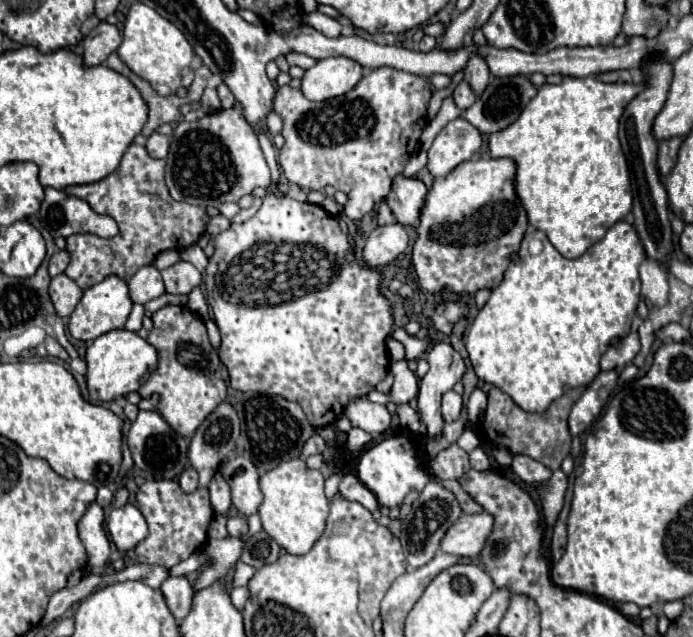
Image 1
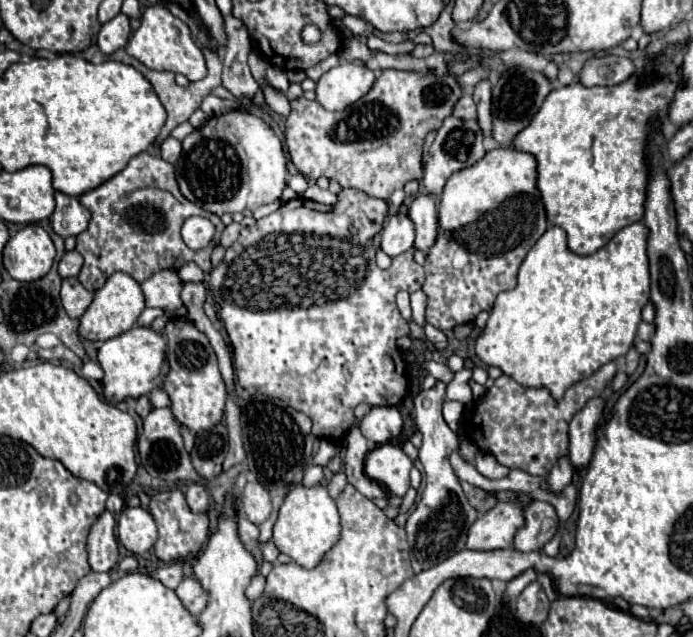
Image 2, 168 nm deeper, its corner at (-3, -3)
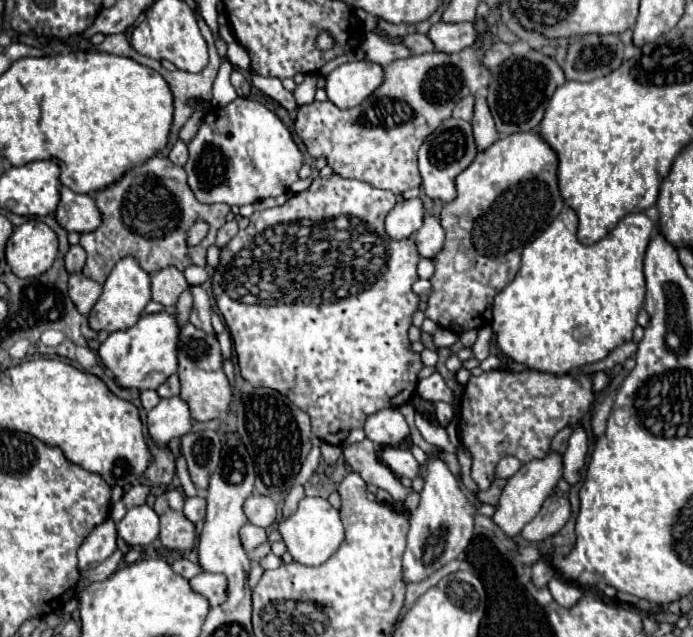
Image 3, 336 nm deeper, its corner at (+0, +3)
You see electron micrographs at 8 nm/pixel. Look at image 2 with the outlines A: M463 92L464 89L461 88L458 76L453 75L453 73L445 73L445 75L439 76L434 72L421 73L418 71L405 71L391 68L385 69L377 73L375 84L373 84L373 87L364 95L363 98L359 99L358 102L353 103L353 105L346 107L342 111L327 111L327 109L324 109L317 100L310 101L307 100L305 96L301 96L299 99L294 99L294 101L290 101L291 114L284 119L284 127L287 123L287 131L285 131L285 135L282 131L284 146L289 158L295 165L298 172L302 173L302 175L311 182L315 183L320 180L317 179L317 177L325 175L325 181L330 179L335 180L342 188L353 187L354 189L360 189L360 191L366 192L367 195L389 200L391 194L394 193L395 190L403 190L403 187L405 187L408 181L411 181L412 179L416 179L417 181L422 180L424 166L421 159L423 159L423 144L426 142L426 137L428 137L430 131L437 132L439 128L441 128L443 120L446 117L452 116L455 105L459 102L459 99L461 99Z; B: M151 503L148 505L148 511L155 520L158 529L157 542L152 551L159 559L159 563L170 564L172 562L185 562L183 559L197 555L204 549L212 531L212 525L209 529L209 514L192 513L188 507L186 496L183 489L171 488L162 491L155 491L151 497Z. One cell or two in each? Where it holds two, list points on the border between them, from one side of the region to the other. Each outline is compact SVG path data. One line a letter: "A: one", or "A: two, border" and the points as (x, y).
A: one
B: one

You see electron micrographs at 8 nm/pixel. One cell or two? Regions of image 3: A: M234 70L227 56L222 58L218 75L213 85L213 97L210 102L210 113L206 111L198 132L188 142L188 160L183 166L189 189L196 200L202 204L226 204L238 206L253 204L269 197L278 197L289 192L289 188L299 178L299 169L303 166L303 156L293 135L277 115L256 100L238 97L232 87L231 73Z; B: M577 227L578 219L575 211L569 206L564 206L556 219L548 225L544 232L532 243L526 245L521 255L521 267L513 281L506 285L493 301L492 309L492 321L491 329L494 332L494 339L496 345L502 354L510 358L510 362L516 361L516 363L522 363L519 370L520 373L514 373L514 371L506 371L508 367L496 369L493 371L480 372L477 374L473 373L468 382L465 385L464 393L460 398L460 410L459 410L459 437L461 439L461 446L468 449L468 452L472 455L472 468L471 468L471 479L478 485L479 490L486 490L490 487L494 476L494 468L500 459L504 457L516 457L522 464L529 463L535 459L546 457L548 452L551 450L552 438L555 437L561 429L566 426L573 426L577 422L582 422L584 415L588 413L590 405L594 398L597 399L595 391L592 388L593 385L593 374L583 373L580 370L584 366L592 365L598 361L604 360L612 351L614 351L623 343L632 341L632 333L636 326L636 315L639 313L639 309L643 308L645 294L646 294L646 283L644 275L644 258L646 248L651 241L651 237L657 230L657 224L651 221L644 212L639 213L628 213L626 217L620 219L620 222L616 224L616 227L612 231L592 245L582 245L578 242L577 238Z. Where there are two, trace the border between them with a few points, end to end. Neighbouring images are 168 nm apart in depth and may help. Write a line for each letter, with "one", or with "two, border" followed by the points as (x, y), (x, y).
A: two, border (238, 97), (223, 107), (211, 108)
B: two, border (522, 368), (540, 370), (556, 375), (570, 373), (574, 370), (579, 371)

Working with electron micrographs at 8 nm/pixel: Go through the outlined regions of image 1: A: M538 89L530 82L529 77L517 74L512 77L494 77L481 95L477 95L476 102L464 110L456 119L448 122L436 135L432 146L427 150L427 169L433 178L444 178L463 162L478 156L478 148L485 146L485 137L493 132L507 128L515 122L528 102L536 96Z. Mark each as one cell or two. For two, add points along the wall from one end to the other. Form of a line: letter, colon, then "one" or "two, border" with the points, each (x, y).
A: two, border (461, 114), (473, 124), (485, 136)

